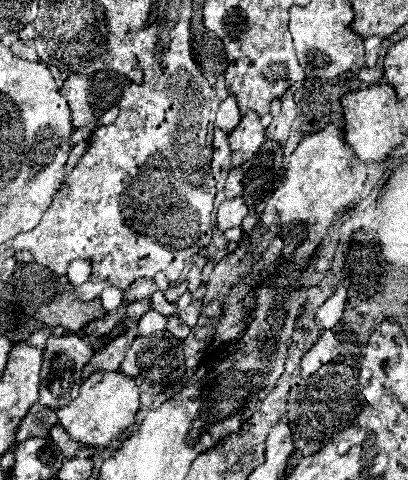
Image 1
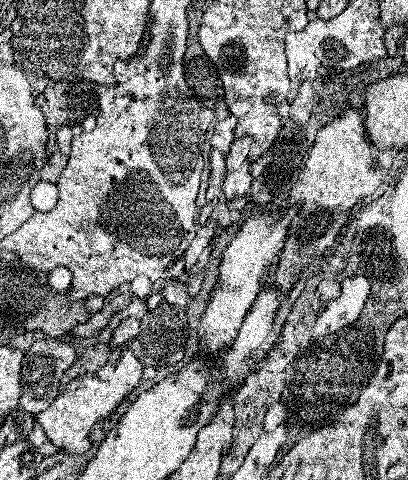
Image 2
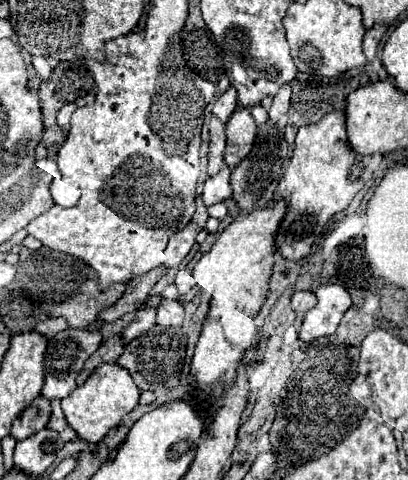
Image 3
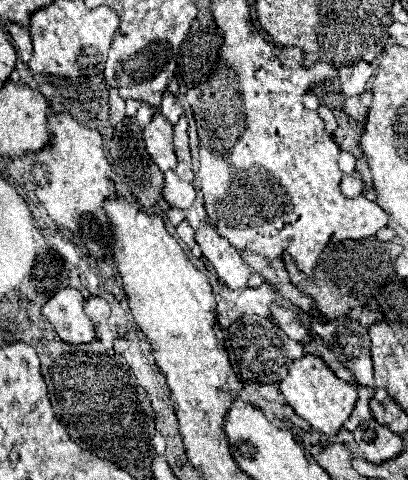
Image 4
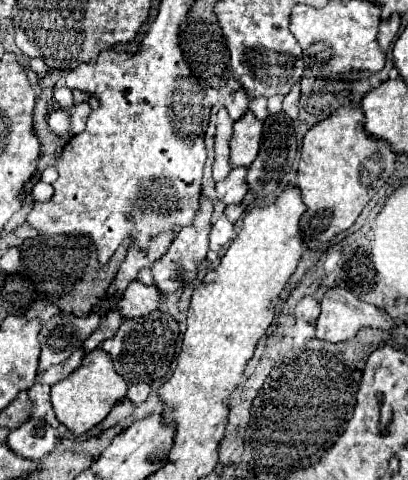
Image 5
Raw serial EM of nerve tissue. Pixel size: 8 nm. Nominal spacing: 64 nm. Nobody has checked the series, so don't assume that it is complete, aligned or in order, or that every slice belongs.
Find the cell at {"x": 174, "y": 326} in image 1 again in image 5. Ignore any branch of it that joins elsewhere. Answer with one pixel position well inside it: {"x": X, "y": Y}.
{"x": 138, "y": 300}

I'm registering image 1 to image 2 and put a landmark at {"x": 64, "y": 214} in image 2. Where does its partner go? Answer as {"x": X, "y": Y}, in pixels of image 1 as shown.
{"x": 83, "y": 207}

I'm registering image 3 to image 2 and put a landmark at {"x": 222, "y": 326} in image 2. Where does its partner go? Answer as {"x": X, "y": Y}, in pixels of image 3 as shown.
{"x": 221, "y": 350}

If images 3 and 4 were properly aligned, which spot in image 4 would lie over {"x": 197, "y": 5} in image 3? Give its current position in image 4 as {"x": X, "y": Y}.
{"x": 200, "y": 12}

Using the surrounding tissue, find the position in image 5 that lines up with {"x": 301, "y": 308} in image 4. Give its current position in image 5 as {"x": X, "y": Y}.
{"x": 106, "y": 308}

